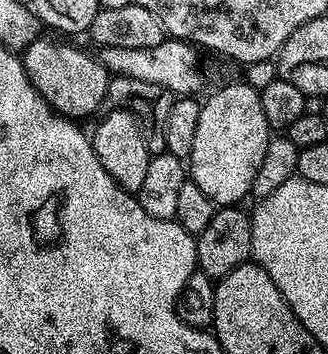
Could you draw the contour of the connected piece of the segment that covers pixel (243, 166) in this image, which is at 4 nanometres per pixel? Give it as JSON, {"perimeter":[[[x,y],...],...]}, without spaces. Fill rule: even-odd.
{"perimeter":[[[238,79],[235,85],[226,85],[223,89],[218,89],[210,98],[202,101],[202,110],[200,111],[200,119],[196,123],[196,140],[192,143],[192,151],[188,158],[188,177],[189,180],[196,183],[196,187],[200,187],[200,191],[204,191],[204,195],[208,195],[208,199],[212,199],[215,206],[218,207],[234,207],[247,196],[251,196],[254,180],[256,179],[256,171],[260,171],[260,162],[264,159],[264,151],[268,151],[268,143],[272,136],[272,130],[268,119],[264,119],[264,103],[260,103],[259,90],[253,89],[251,85],[246,84],[245,80]]]}

